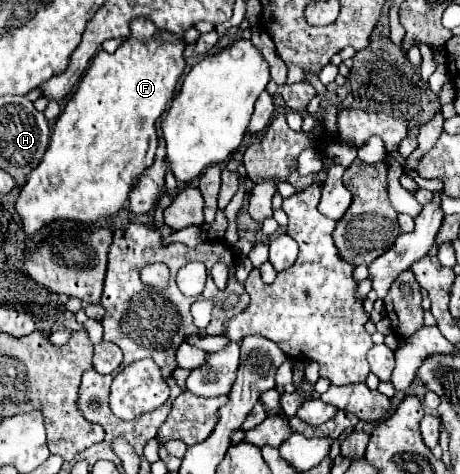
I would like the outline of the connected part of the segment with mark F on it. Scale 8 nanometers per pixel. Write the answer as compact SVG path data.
M136 18L132 24L132 34L114 52L98 52L76 90L66 100L62 114L54 122L54 132L50 136L48 150L42 162L28 174L26 184L20 190L16 202L16 214L22 220L22 230L26 236L34 238L44 226L54 220L72 220L84 226L98 222L100 218L114 216L128 200L130 190L136 186L138 178L146 168L152 166L156 154L156 118L166 110L168 100L174 98L178 78L184 70L184 42L180 36L170 32L158 32L156 26L146 22L146 18Z

